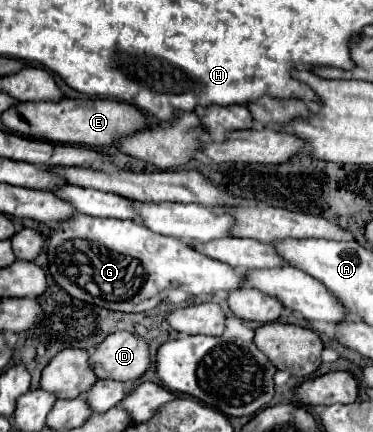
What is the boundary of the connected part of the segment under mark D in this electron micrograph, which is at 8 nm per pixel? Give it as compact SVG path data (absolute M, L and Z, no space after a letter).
M115 332L97 346L91 364L99 378L137 380L151 366L149 342L131 332Z

